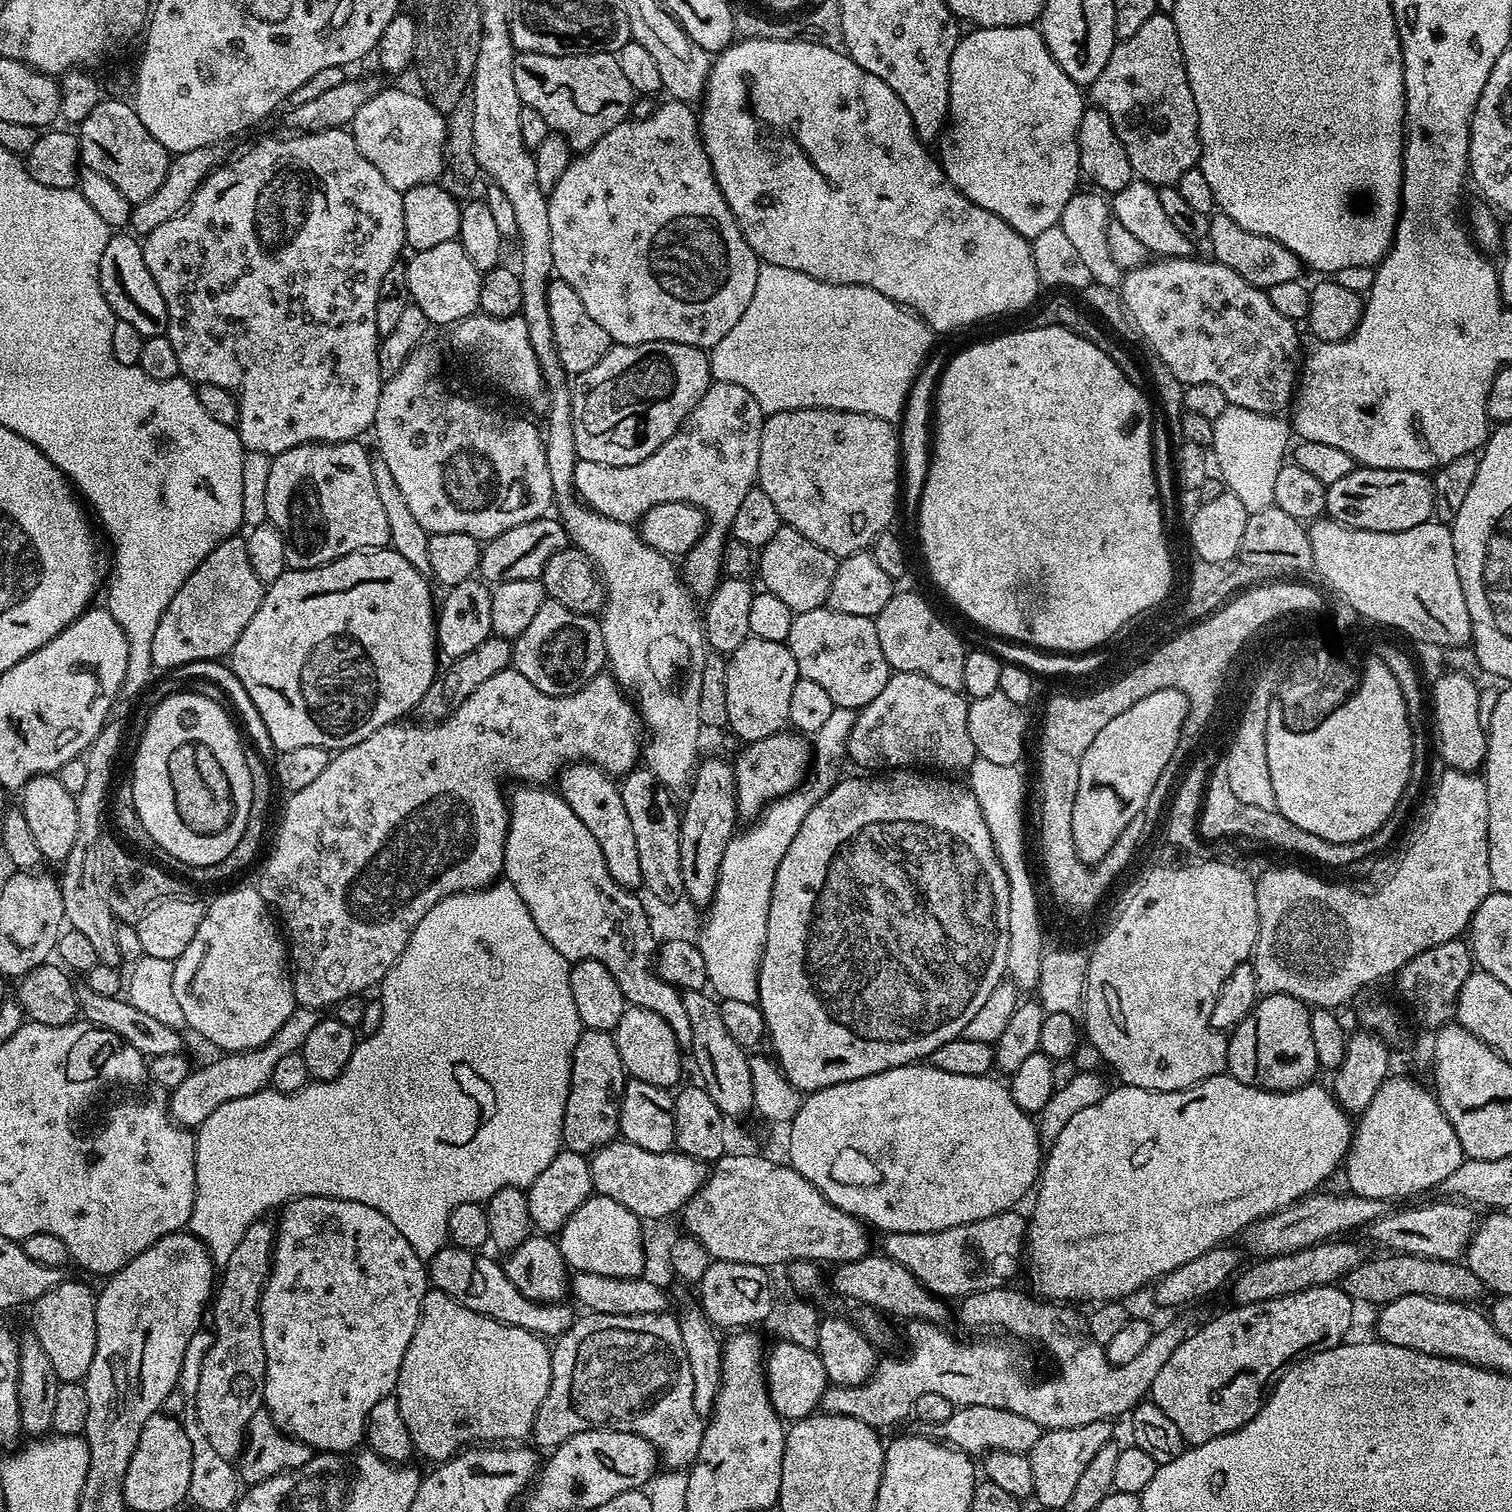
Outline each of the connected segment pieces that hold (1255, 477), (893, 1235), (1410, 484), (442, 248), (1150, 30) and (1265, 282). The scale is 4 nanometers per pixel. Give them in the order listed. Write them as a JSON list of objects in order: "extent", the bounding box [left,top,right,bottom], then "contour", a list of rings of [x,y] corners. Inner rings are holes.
[{"extent":[1210,406,1290,514],"contour":[[[1230,406],[1222,410],[1222,414],[1218,414],[1218,418],[1212,422],[1214,438],[1210,452],[1215,467],[1216,464],[1220,467],[1218,475],[1225,489],[1234,493],[1238,502],[1242,502],[1250,514],[1273,507],[1274,481],[1278,479],[1278,470],[1286,463],[1290,452],[1289,433],[1285,421],[1283,424],[1280,419],[1276,414]]]},{"extent":[882,1210,1026,1298],"contour":[[[1009,1210],[1002,1214],[994,1214],[990,1218],[966,1222],[962,1226],[950,1226],[950,1230],[937,1232],[890,1232],[883,1237],[882,1252],[894,1262],[906,1266],[920,1282],[941,1298],[963,1298],[972,1292],[1002,1288],[1015,1281],[1012,1279],[1020,1268],[1020,1260],[1022,1264],[1026,1256],[1026,1220],[1018,1213],[1019,1211]]]},{"extent":[1326,467,1434,532],"contour":[[[1356,467],[1346,478],[1327,485],[1326,512],[1331,519],[1351,528],[1375,532],[1401,532],[1433,519],[1434,494],[1425,473]]]},{"extent":[407,239,481,326],"contour":[[[459,239],[442,242],[430,250],[415,253],[407,261],[408,295],[411,303],[416,304],[426,314],[429,325],[448,324],[455,326],[468,316],[480,312],[481,273],[470,262],[466,250],[462,250]]]},{"extent":[1090,15,1199,186],"contour":[[[1171,15],[1151,16],[1138,30],[1138,34],[1130,34],[1130,38],[1121,40],[1114,46],[1110,62],[1106,62],[1102,74],[1098,74],[1098,78],[1094,78],[1090,86],[1090,100],[1095,107],[1108,113],[1110,122],[1130,158],[1132,171],[1139,179],[1153,186],[1174,186],[1186,170],[1199,165],[1198,110],[1194,106],[1194,94],[1190,94],[1182,46],[1178,42],[1178,30]]]},{"extent":[1206,214,1302,290],"contour":[[[1216,214],[1211,217],[1206,244],[1207,247],[1212,247],[1211,259],[1222,266],[1230,266],[1234,274],[1246,278],[1246,282],[1256,288],[1266,290],[1270,286],[1278,286],[1278,282],[1301,279],[1302,265],[1293,252],[1286,250],[1286,246],[1282,246],[1274,238],[1242,230],[1242,226],[1238,226],[1238,222],[1234,222],[1234,218],[1229,216]]]}]

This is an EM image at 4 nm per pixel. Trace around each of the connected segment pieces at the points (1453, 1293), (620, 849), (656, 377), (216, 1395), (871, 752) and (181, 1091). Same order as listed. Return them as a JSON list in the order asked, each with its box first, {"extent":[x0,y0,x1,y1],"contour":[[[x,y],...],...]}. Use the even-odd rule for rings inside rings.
[{"extent":[1342,1252,1486,1306],"contour":[[[1405,1252],[1380,1254],[1365,1258],[1354,1270],[1344,1275],[1342,1287],[1353,1301],[1365,1300],[1368,1304],[1383,1306],[1392,1300],[1406,1298],[1406,1294],[1422,1294],[1439,1300],[1453,1300],[1459,1304],[1475,1305],[1486,1296],[1486,1289],[1478,1274],[1468,1269],[1467,1263],[1455,1260],[1439,1260],[1429,1256],[1411,1256]]]},{"extent":[558,762,642,890],"contour":[[[577,762],[563,769],[558,791],[570,810],[582,818],[586,830],[594,834],[598,846],[602,846],[602,856],[606,858],[606,866],[614,882],[629,890],[639,889],[642,885],[642,862],[638,859],[638,841],[634,839],[630,814],[626,814],[626,805],[622,803],[619,783],[598,765]]]},{"extent":[570,342,711,466],"contour":[[[682,342],[613,343],[612,349],[593,368],[575,376],[570,384],[577,457],[602,466],[634,466],[634,462],[650,458],[666,438],[684,425],[684,419],[698,406],[711,383],[710,356],[703,348],[686,346]]]},{"extent":[194,1218,276,1462],"contour":[[[261,1218],[248,1227],[234,1254],[230,1254],[230,1262],[226,1262],[219,1273],[218,1287],[210,1305],[210,1328],[215,1336],[202,1362],[201,1378],[194,1397],[197,1414],[211,1445],[231,1462],[244,1449],[244,1436],[248,1433],[250,1418],[254,1418],[264,1403],[266,1350],[262,1346],[260,1296],[272,1271],[272,1253],[276,1242],[275,1227],[266,1221]]]},{"extent":[846,672,976,774],"contour":[[[892,672],[882,694],[865,708],[859,709],[856,722],[846,741],[846,756],[860,768],[872,770],[935,770],[940,774],[963,773],[976,759],[974,742],[970,742],[969,701],[961,693],[946,690],[922,674]]]},{"extent":[170,1007,322,1130],"contour":[[[296,1007],[282,1022],[282,1030],[270,1038],[262,1046],[252,1048],[249,1052],[225,1052],[217,1055],[217,1060],[209,1062],[205,1068],[189,1071],[188,1077],[170,1092],[170,1111],[173,1120],[177,1124],[189,1129],[196,1130],[222,1102],[230,1102],[234,1098],[250,1098],[250,1094],[258,1094],[269,1087],[274,1074],[274,1065],[286,1058],[286,1054],[294,1054],[306,1042],[306,1034],[314,1030],[314,1026],[322,1018],[321,1013],[314,1008]]]}]

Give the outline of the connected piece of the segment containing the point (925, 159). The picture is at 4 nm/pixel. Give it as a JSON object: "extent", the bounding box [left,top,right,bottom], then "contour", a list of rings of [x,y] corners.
{"extent":[698,38,1042,334],"contour":[[[799,38],[737,39],[713,59],[708,86],[702,97],[703,104],[704,109],[699,109],[698,112],[700,137],[710,158],[714,178],[757,260],[774,266],[786,266],[786,270],[810,274],[810,278],[818,278],[822,282],[853,284],[878,290],[878,294],[886,294],[886,298],[894,303],[915,312],[936,334],[952,332],[955,328],[964,328],[967,324],[976,324],[991,316],[1020,312],[1023,308],[1030,307],[1035,302],[1036,295],[1042,291],[1029,237],[1018,234],[1018,230],[1002,222],[998,214],[982,210],[982,206],[970,202],[970,198],[962,195],[946,178],[939,159],[933,153],[932,156],[928,153],[929,145],[914,130],[902,98],[898,98],[898,94],[894,94],[894,90],[890,90],[882,78],[874,78],[874,74],[862,70],[862,66],[858,66],[858,62],[854,62],[843,51],[811,44],[809,40]]]}

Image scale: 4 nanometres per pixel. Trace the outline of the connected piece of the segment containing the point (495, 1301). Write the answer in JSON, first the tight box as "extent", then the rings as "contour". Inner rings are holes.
{"extent":[426,1246,574,1338],"contour":[[[445,1246],[438,1250],[438,1254],[434,1254],[426,1264],[431,1287],[437,1292],[445,1292],[462,1306],[486,1318],[518,1326],[541,1338],[559,1338],[572,1325],[574,1312],[567,1308],[567,1303],[539,1304],[526,1298],[526,1294],[522,1294],[522,1290],[518,1290],[518,1286],[514,1286],[514,1282],[506,1278],[503,1263],[499,1259],[491,1260],[484,1254],[480,1250],[455,1246]]]}

